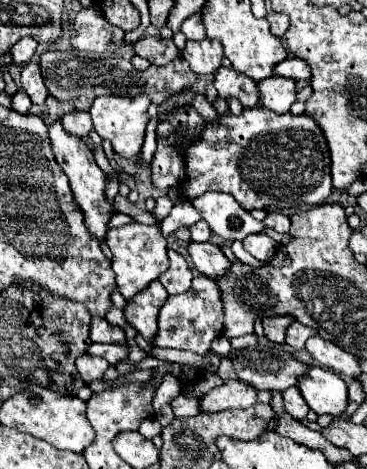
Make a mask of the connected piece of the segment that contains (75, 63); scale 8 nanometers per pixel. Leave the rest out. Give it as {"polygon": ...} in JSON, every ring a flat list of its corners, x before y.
{"polygon":[[49,50,41,54,39,66,41,66,41,74,43,74,49,94,61,102,71,102,75,110,89,110,97,96,107,96,107,94,129,96,129,98,143,94,143,96,149,96,155,106,161,106,163,100,179,94,185,88,185,84,195,84,199,80,199,76,189,70,189,64,181,56,177,56,173,62,165,66,151,64,147,70,139,72,123,56,89,60,89,58,79,58,73,52]]}

